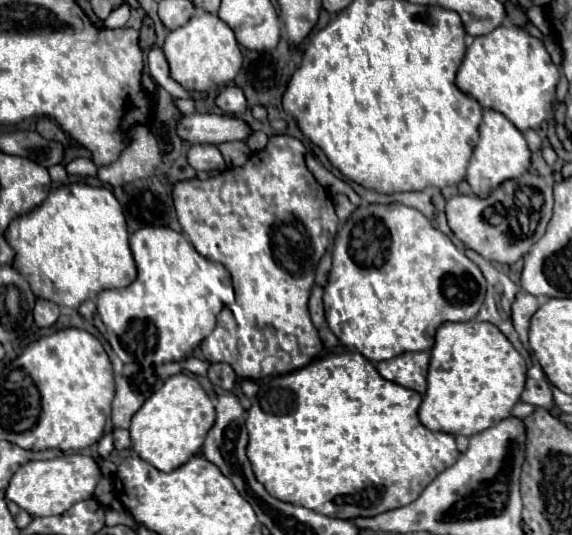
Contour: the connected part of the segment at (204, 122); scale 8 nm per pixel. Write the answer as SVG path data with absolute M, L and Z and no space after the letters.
M183 115L177 121L177 135L189 143L223 143L245 141L251 129L245 121L231 115Z

